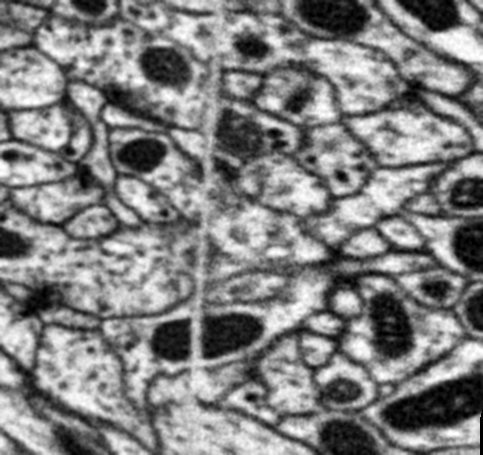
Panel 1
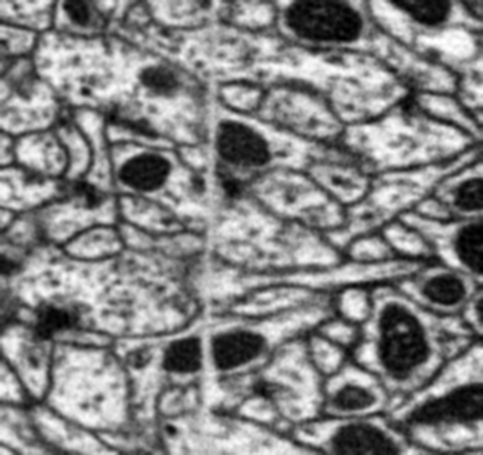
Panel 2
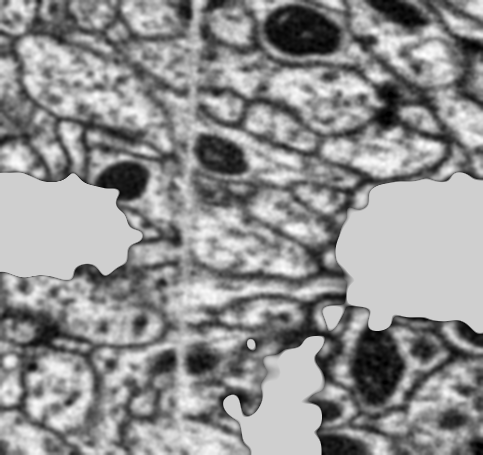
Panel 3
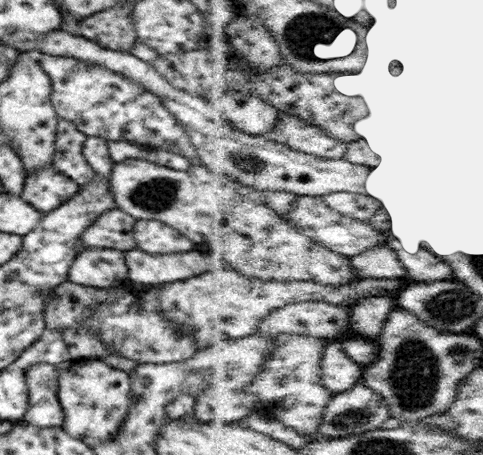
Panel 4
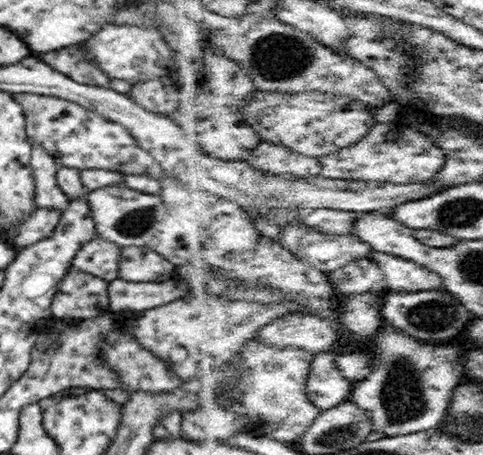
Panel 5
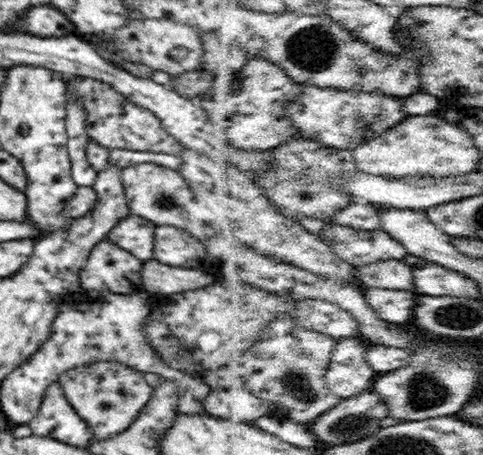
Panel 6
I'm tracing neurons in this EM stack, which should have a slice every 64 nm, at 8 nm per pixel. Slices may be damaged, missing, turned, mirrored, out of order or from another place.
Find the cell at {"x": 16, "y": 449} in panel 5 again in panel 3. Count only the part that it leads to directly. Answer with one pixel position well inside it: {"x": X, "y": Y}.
{"x": 9, "y": 391}

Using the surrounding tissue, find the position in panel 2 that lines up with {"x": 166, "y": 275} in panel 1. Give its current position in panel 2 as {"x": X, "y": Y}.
{"x": 174, "y": 290}

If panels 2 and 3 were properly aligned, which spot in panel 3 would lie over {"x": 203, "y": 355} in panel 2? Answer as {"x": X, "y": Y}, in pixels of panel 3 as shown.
{"x": 178, "y": 364}

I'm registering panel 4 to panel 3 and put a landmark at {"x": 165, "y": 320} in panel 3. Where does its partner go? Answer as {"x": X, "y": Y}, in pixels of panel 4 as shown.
{"x": 200, "y": 332}

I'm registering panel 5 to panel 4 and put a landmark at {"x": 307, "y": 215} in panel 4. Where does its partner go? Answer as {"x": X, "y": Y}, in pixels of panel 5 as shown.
{"x": 286, "y": 233}

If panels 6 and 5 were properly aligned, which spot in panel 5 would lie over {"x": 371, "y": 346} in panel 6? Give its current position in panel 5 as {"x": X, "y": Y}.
{"x": 345, "y": 355}

